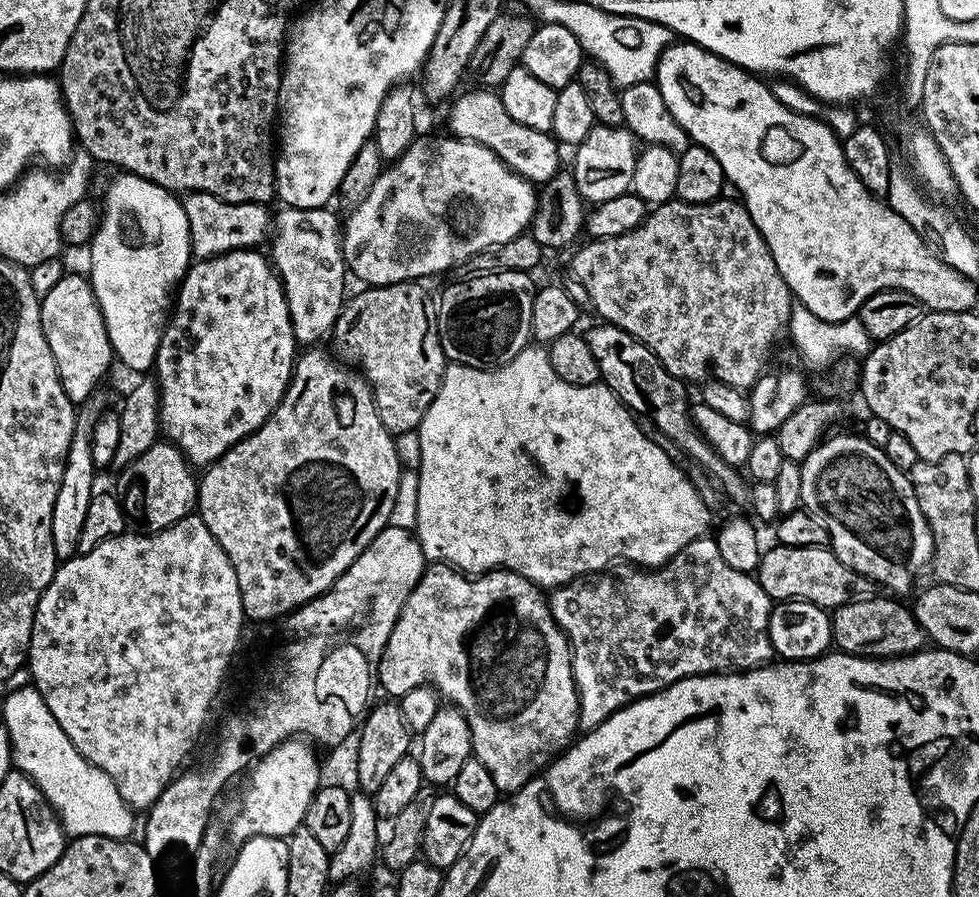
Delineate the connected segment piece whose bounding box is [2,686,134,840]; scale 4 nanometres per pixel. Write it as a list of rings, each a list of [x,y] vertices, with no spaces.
[[[34,686],[14,688],[4,700],[2,725],[9,732],[12,743],[12,762],[25,776],[30,777],[48,804],[56,812],[69,837],[105,836],[127,840],[132,833],[133,809],[118,794],[118,786],[98,766],[89,764],[66,738],[66,730],[58,726],[58,718],[50,714],[42,694]]]

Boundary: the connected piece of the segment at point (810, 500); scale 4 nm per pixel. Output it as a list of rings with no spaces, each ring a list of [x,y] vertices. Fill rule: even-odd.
[[[857,434],[857,436],[835,436],[829,435],[820,441],[814,450],[810,450],[808,457],[800,464],[801,470],[801,496],[800,503],[812,516],[822,522],[822,526],[826,526],[828,531],[828,544],[833,552],[842,562],[846,562],[846,566],[850,566],[858,574],[862,574],[866,579],[872,581],[877,586],[889,588],[887,591],[892,594],[900,594],[896,592],[908,592],[912,588],[912,583],[916,580],[916,575],[920,571],[927,569],[932,562],[932,535],[928,523],[924,521],[922,510],[918,506],[918,498],[912,489],[912,481],[909,473],[903,468],[894,466],[894,462],[890,462],[890,458],[886,458],[883,447],[881,445],[870,442],[867,436]]]

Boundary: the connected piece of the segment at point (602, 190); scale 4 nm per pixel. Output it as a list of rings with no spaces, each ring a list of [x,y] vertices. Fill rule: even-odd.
[[[593,123],[586,138],[575,145],[574,152],[576,157],[572,160],[570,171],[578,186],[578,194],[589,205],[610,202],[610,198],[618,198],[630,191],[638,155],[638,141],[626,127]]]

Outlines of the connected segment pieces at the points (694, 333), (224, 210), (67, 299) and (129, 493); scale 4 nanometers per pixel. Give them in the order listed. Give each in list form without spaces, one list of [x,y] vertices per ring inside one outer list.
[[[673,198],[664,204],[655,205],[649,211],[643,224],[639,224],[634,230],[630,230],[626,234],[618,234],[614,238],[589,239],[587,243],[581,243],[575,249],[577,252],[572,256],[570,276],[571,279],[582,282],[582,286],[586,286],[588,304],[591,307],[596,307],[596,312],[600,315],[599,319],[601,321],[626,330],[626,334],[630,334],[635,340],[645,344],[656,355],[658,362],[662,362],[662,366],[666,366],[670,375],[675,376],[678,380],[685,382],[717,380],[741,390],[751,389],[752,385],[765,371],[764,363],[768,360],[768,351],[771,350],[776,335],[787,329],[794,297],[792,291],[786,286],[784,279],[778,274],[778,266],[774,266],[774,258],[770,254],[758,226],[754,226],[750,214],[745,210],[739,199],[727,200],[727,198],[721,198],[705,204],[691,204],[685,200]]]
[[[205,192],[187,193],[182,200],[189,224],[191,253],[208,259],[240,248],[256,248],[267,241],[272,230],[272,216],[268,208],[256,203],[227,203]]]
[[[65,274],[57,282],[57,285],[43,296],[40,301],[40,325],[46,334],[46,342],[50,346],[50,354],[54,354],[56,369],[66,394],[72,399],[73,404],[77,406],[83,404],[85,400],[90,399],[99,389],[96,387],[99,386],[100,379],[107,374],[108,367],[114,364],[114,355],[111,340],[107,336],[106,322],[87,275],[71,276],[71,274]]]
[[[158,442],[138,458],[134,458],[125,468],[119,469],[115,495],[120,497],[120,505],[125,517],[141,524],[145,533],[161,532],[176,524],[183,516],[196,508],[198,476],[193,465],[171,442]]]

